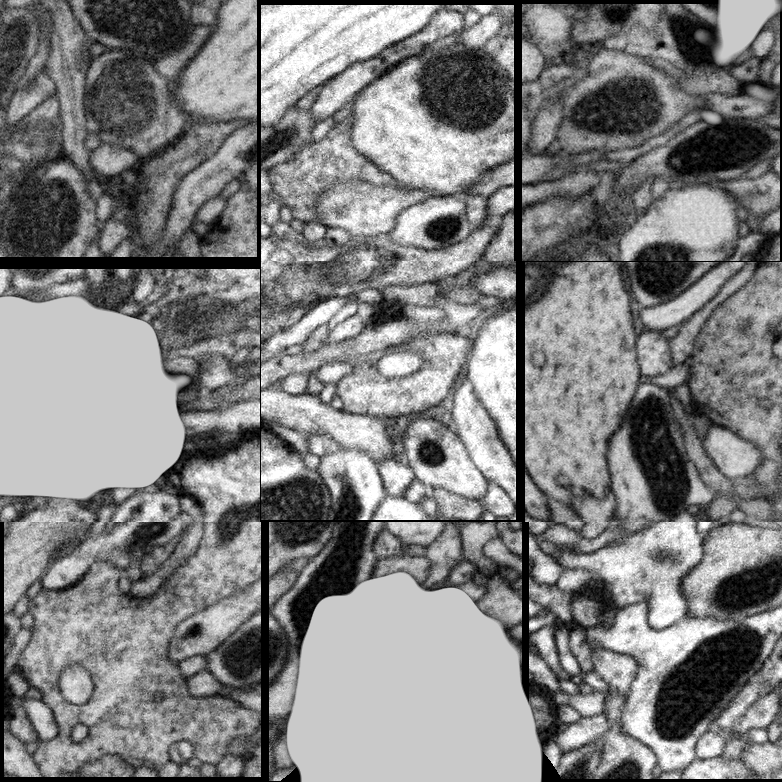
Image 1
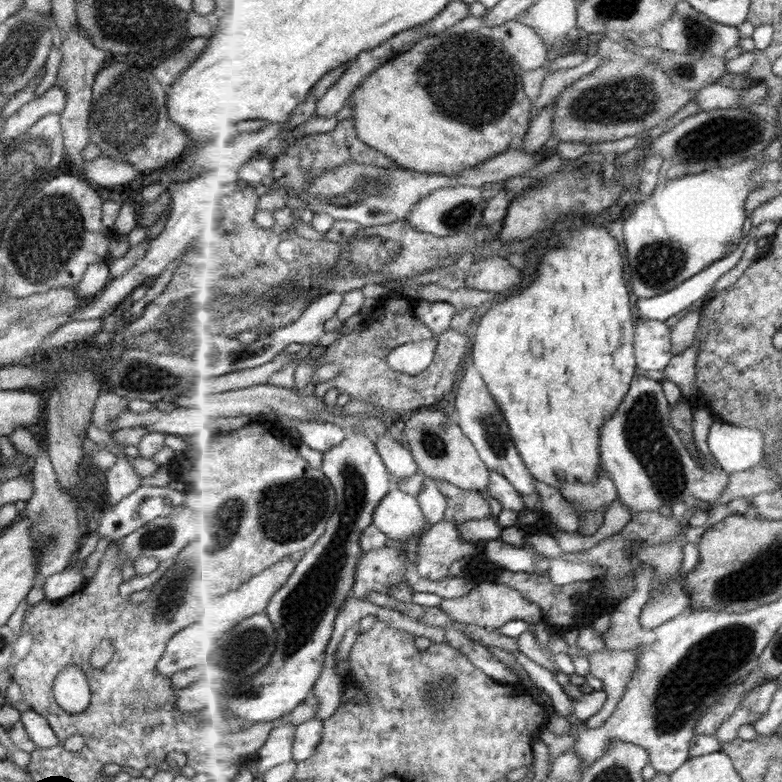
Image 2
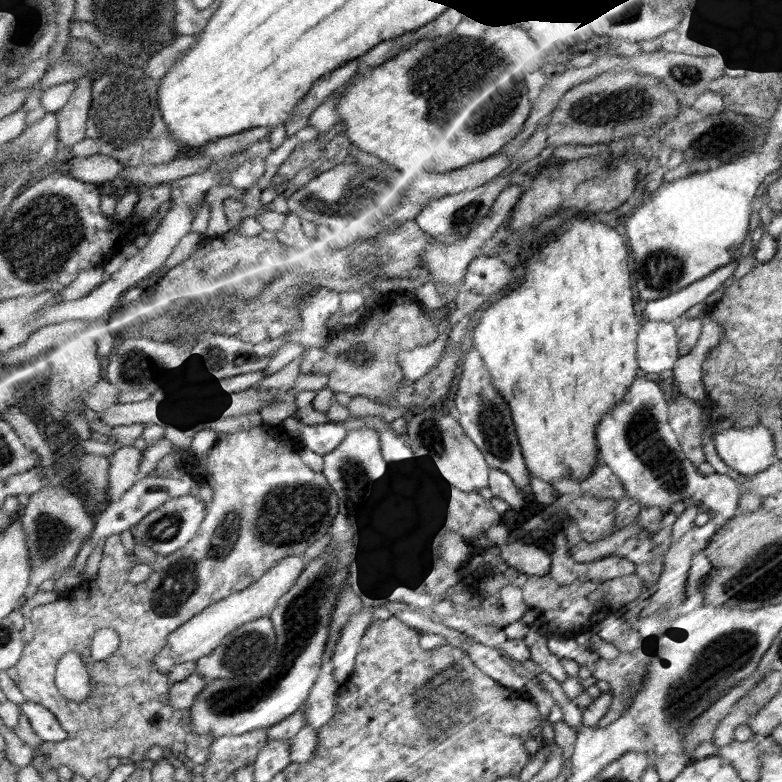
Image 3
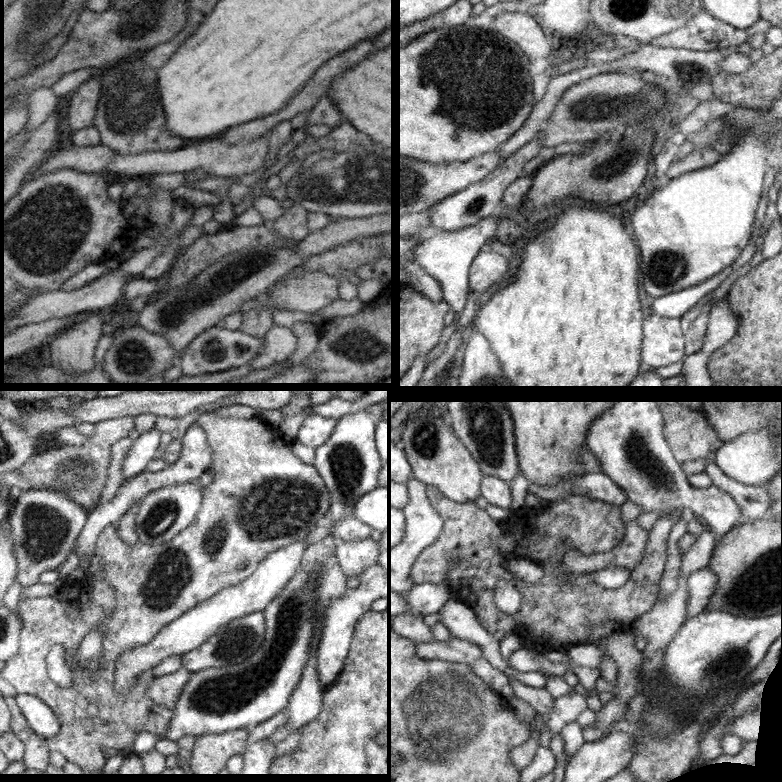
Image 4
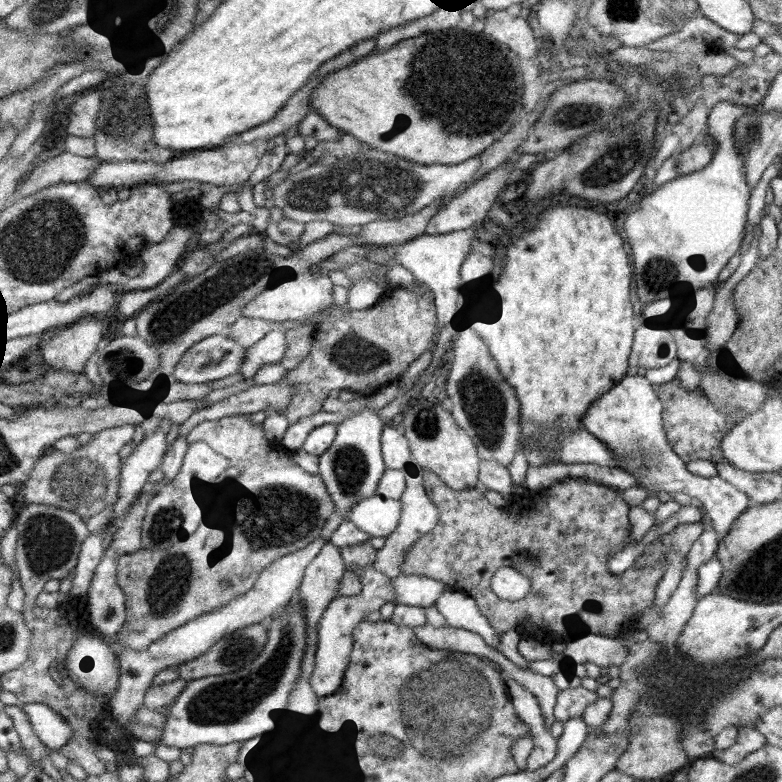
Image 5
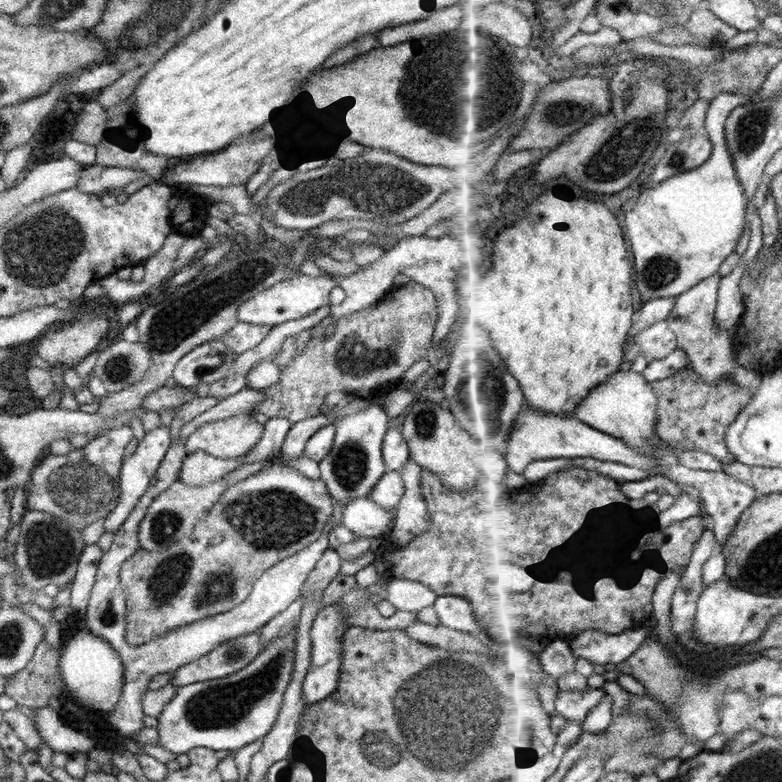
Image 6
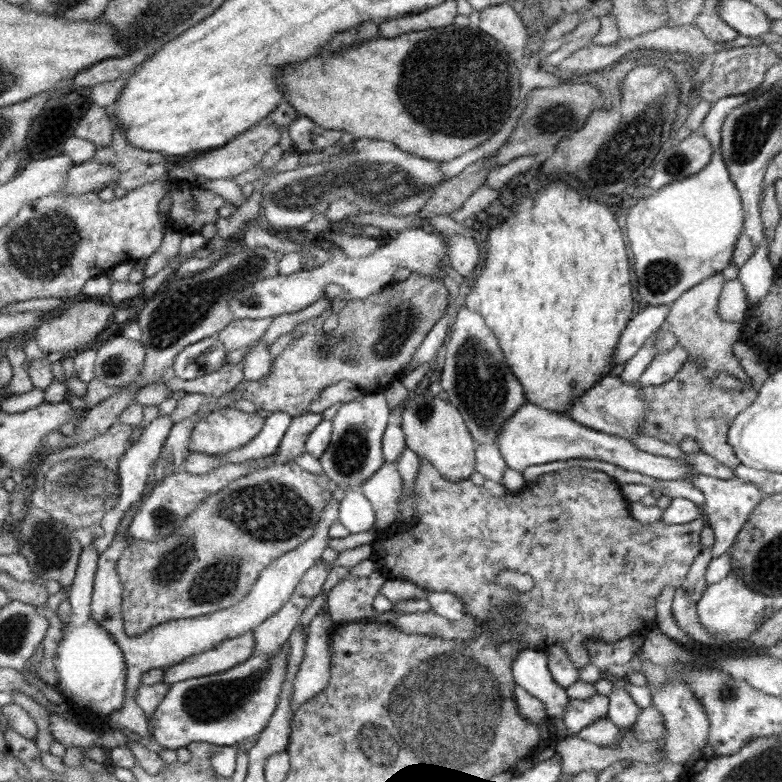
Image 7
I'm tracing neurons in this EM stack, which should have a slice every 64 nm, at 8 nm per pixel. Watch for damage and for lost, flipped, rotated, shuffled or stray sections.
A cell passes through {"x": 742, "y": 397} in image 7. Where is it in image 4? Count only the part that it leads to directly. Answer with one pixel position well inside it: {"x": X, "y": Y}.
{"x": 690, "y": 434}

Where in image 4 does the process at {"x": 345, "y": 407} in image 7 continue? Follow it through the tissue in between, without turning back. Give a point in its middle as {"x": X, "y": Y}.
{"x": 349, "y": 465}

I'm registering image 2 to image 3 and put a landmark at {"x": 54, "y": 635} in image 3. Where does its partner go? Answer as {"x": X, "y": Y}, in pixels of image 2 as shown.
{"x": 51, "y": 642}

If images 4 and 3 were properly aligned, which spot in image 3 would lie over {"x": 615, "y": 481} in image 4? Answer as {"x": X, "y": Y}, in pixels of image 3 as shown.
{"x": 619, "y": 469}

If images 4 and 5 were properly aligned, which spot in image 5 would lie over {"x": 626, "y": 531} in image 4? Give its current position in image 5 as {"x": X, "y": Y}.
{"x": 627, "y": 521}

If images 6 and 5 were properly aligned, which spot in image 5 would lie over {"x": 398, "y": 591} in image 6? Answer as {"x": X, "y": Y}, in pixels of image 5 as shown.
{"x": 398, "y": 587}

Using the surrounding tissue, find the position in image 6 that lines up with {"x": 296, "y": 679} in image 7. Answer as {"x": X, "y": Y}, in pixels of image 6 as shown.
{"x": 296, "y": 683}

